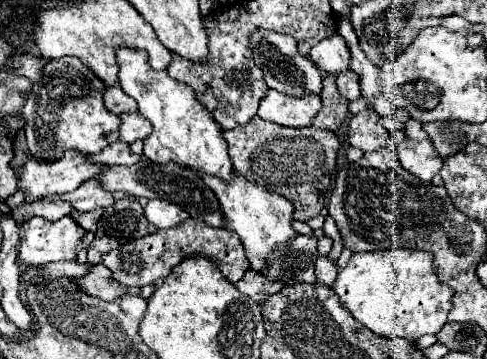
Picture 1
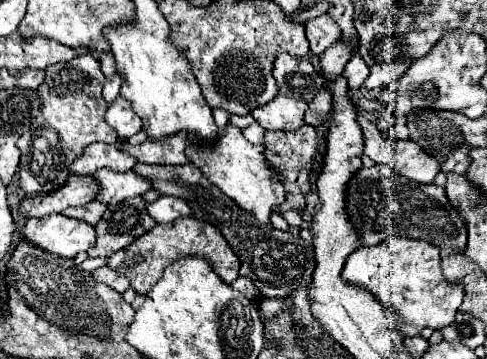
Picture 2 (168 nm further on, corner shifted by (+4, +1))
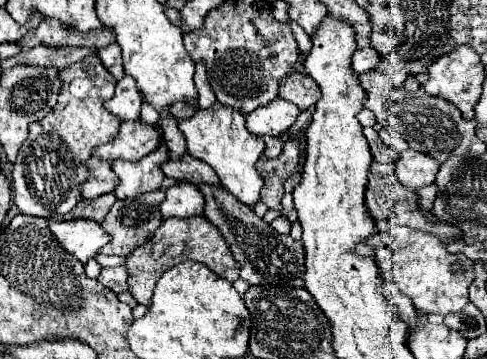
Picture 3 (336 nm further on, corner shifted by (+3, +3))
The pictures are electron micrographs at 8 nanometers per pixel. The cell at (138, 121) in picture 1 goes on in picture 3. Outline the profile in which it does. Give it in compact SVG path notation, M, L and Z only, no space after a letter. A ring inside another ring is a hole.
M124 76L116 84L114 96L104 104L104 108L120 122L136 122L140 118L140 106L142 106L142 98L130 76Z

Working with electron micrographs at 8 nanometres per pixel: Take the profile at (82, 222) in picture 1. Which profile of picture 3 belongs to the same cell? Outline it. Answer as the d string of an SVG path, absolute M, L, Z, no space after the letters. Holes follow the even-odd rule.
M112 192L100 196L98 200L80 200L78 206L72 212L68 212L64 216L58 216L58 220L88 218L88 220L94 220L94 222L102 222L106 218L106 214L110 212L110 208L112 208L114 202L116 202L116 196Z

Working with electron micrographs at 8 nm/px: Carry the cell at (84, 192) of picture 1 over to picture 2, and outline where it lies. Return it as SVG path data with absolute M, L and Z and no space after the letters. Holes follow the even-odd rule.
M109 168L97 170L95 178L101 182L101 194L97 200L105 204L117 204L131 196L141 196L147 190L151 190L149 178L143 178L141 174L129 170L129 172L115 172Z

